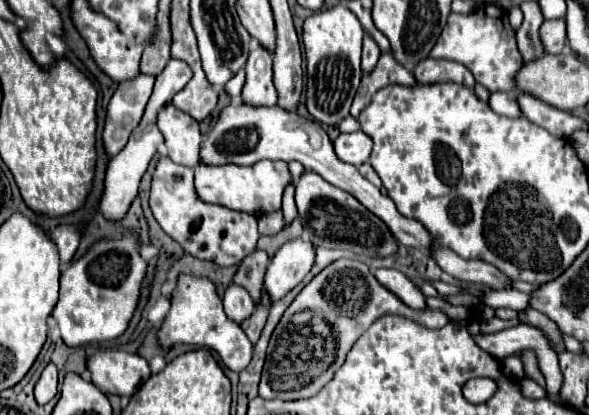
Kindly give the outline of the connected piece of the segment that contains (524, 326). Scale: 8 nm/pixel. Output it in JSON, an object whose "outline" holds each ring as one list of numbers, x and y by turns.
{"outline":[[520,323,512,329,504,329,504,331,492,333,492,335,476,335,474,341,486,353,490,353,498,359,504,359,504,357,518,353,518,351,532,349,538,357,540,371,546,377,546,391,550,395,556,395,560,391,562,373,558,367,558,357,550,345,548,335,540,327,530,325,530,323]]}

